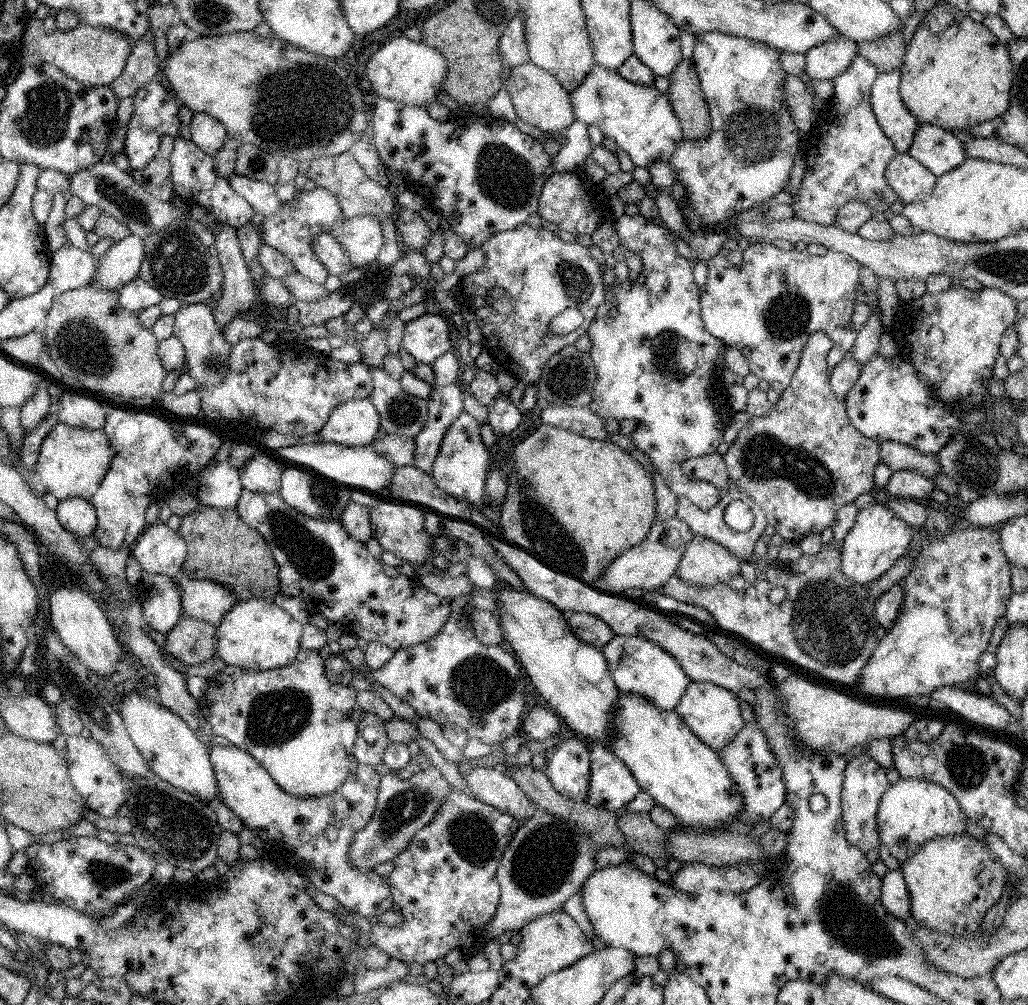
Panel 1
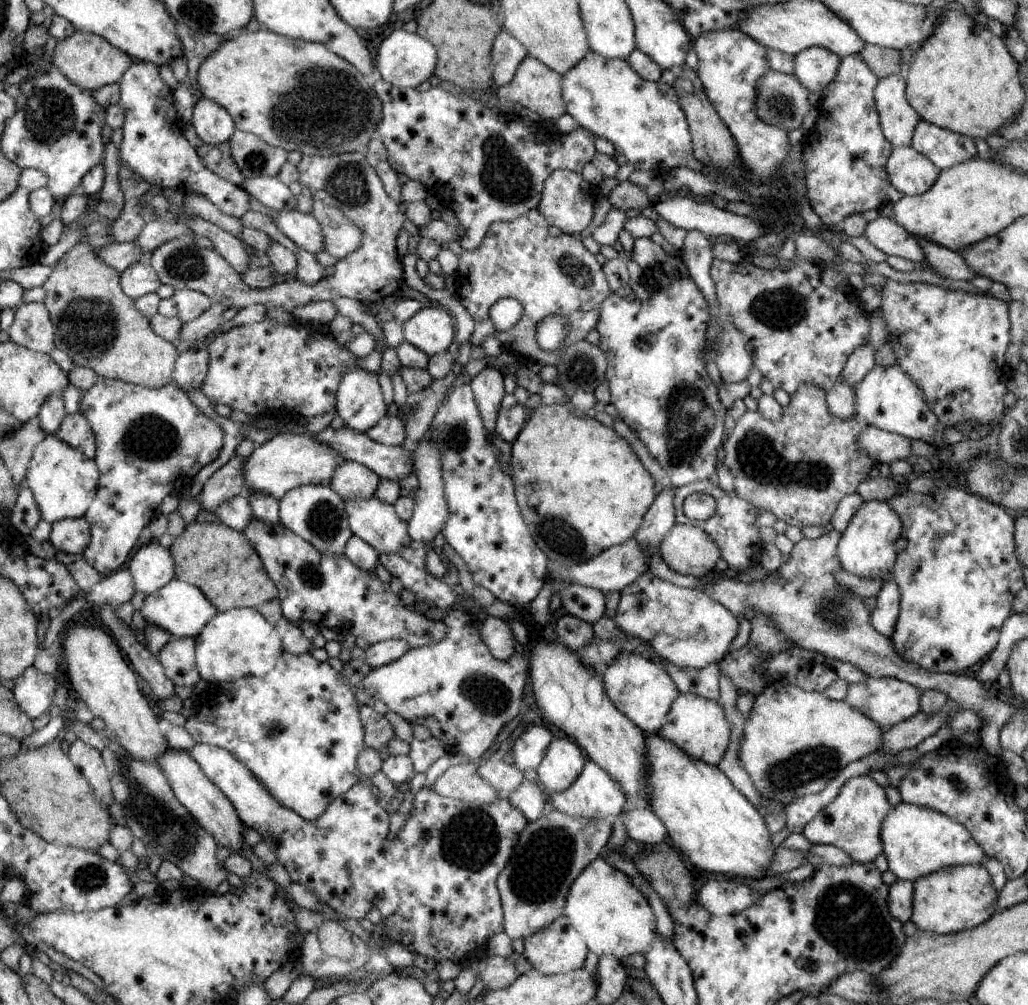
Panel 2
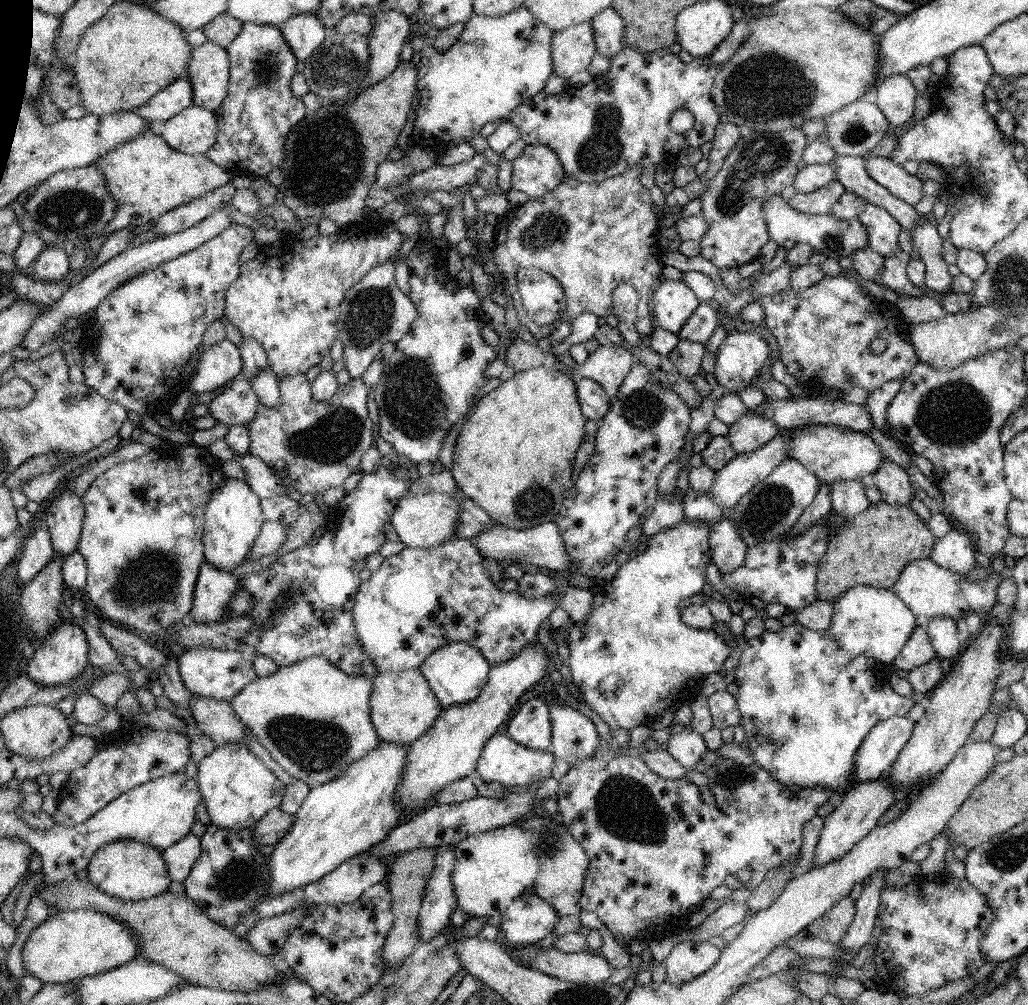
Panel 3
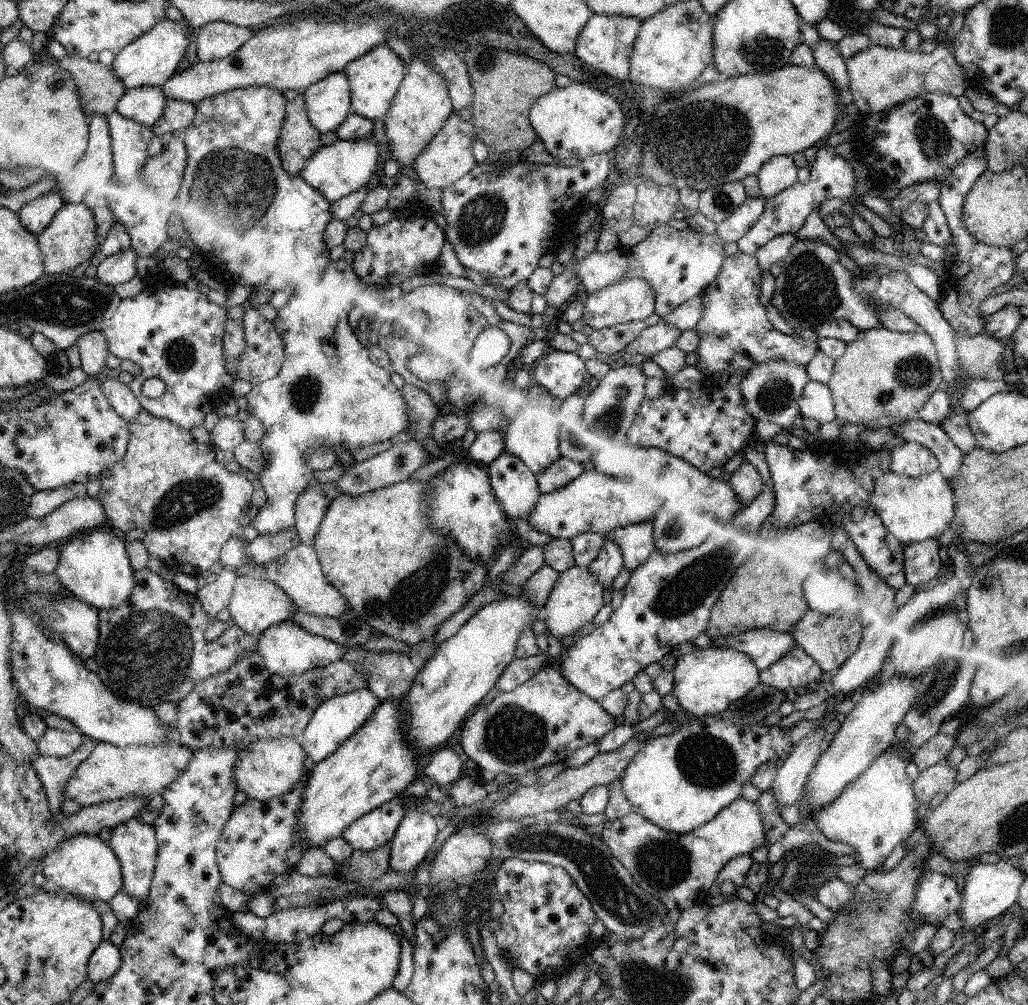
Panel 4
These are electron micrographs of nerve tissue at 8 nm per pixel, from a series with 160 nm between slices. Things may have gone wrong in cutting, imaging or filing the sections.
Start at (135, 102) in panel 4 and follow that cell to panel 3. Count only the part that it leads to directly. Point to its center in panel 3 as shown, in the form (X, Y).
(304, 34)

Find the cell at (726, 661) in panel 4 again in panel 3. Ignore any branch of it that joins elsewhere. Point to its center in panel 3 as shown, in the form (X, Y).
(871, 622)

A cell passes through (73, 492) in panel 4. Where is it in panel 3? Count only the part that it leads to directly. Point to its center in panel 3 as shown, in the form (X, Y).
(235, 405)

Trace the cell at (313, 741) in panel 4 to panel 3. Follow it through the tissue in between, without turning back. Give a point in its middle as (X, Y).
(456, 672)

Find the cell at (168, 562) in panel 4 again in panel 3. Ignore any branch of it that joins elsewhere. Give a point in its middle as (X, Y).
(317, 445)

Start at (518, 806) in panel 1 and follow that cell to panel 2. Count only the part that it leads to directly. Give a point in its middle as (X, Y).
(463, 783)

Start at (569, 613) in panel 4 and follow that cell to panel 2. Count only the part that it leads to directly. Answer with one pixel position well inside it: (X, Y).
(377, 523)

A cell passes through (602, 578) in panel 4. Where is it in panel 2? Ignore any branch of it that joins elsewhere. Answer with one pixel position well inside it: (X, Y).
(353, 481)

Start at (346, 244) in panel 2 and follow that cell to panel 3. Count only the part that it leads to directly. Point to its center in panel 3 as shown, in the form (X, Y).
(836, 240)

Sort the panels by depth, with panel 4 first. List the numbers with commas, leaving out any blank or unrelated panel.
4, 1, 2, 3

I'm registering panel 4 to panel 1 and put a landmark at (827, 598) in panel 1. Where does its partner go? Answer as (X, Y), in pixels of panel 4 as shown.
(152, 633)

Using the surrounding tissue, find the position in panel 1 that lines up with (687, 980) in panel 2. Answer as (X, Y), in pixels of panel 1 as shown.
(689, 975)

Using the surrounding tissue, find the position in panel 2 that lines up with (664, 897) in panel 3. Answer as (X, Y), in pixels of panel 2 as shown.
(425, 926)

